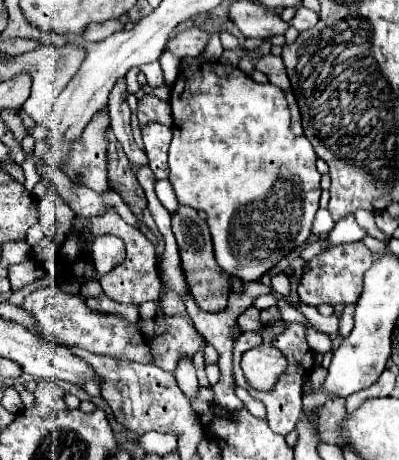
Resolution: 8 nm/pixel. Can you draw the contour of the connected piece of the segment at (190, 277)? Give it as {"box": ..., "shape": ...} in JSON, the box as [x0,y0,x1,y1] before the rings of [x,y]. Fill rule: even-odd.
{"box":[172,206,228,312],"shape":[[[178,206],[178,210],[172,214],[172,230],[178,240],[180,248],[180,258],[182,266],[186,272],[186,282],[188,288],[196,300],[196,304],[204,312],[222,312],[228,304],[228,274],[222,272],[222,268],[214,260],[214,250],[212,250],[212,240],[206,222],[198,216],[198,210],[190,206]]]}

